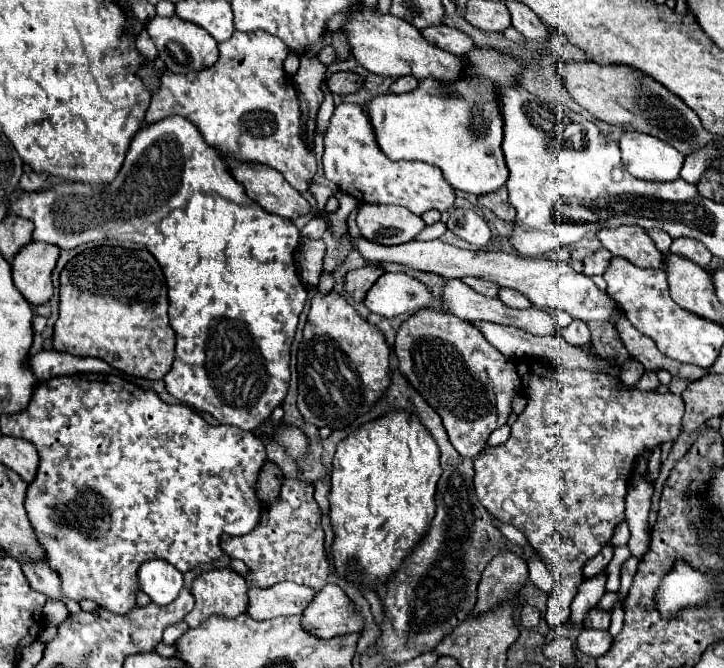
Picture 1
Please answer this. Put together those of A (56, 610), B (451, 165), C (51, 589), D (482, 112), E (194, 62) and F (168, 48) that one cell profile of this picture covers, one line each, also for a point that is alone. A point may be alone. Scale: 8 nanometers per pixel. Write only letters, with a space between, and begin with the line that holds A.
A
B D
C
E F

